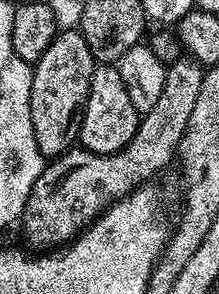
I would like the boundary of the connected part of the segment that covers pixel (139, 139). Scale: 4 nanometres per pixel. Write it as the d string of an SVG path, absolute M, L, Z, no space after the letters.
M183 58L168 65L159 101L139 119L132 142L119 152L105 156L75 146L51 159L43 167L40 178L36 178L36 186L32 186L26 211L22 213L20 229L27 242L35 244L38 250L54 250L69 244L115 200L122 200L135 188L143 187L161 168L172 164L184 126L188 126L188 117L192 115L196 97L200 95L203 71L203 65L193 58Z

